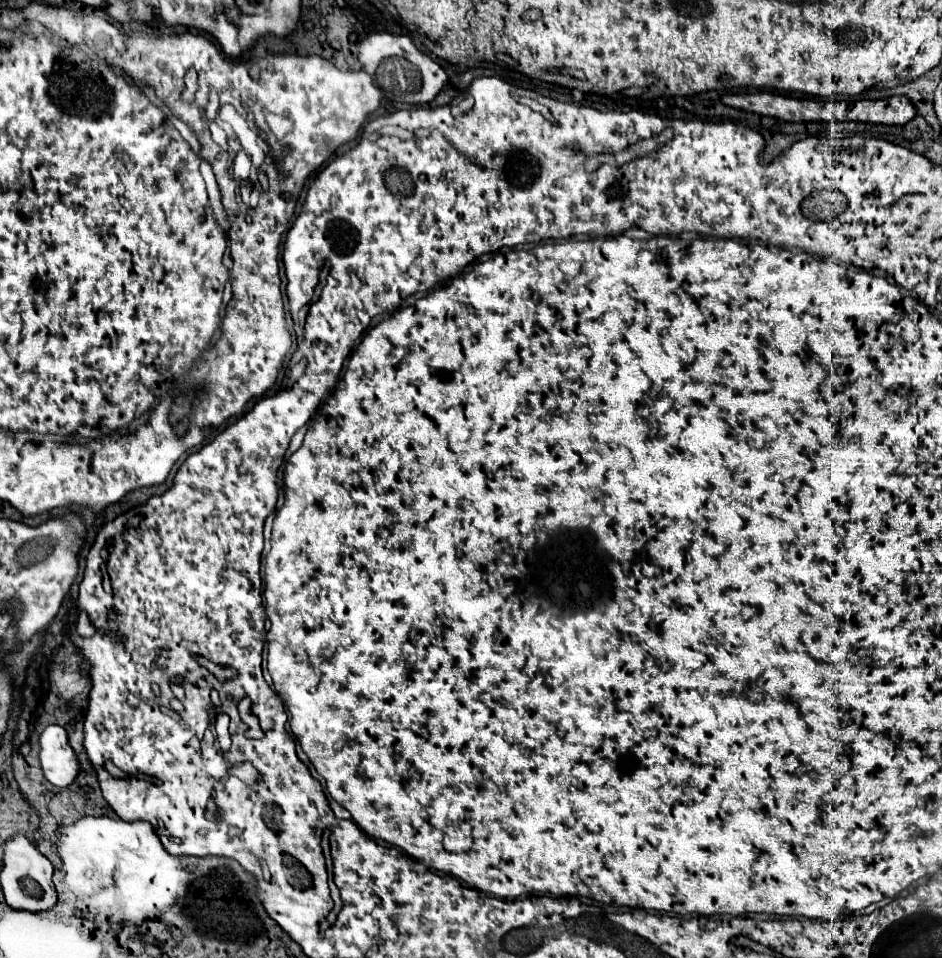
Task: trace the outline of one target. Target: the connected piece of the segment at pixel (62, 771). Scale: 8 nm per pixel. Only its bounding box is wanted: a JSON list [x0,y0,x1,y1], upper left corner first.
[40,725,78,787]

